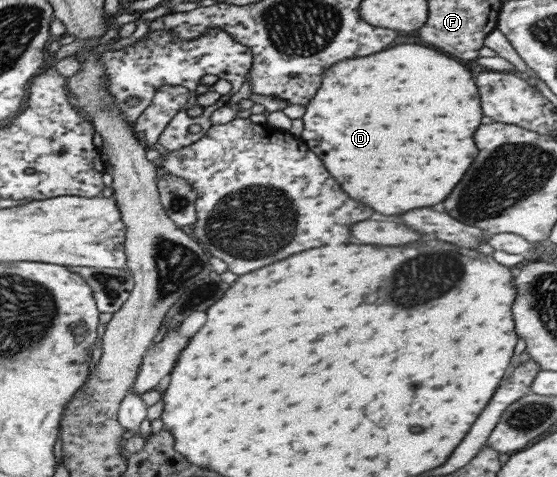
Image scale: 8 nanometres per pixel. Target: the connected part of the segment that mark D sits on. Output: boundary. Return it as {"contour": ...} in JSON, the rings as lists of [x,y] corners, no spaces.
{"contour":[[[394,45],[390,49],[384,49],[380,53],[372,53],[368,57],[354,57],[348,61],[336,62],[331,65],[332,69],[321,73],[321,80],[314,97],[305,105],[304,113],[300,117],[303,126],[299,138],[308,146],[308,149],[322,161],[326,171],[336,179],[336,183],[348,193],[348,197],[368,205],[370,209],[382,213],[382,215],[400,215],[404,211],[416,209],[416,207],[430,207],[434,203],[440,203],[442,199],[448,197],[452,187],[460,181],[464,175],[466,167],[472,163],[476,155],[476,147],[472,141],[472,133],[480,123],[480,101],[478,101],[478,91],[474,85],[474,79],[468,69],[464,69],[460,63],[448,59],[440,51],[434,51],[424,45]]]}

